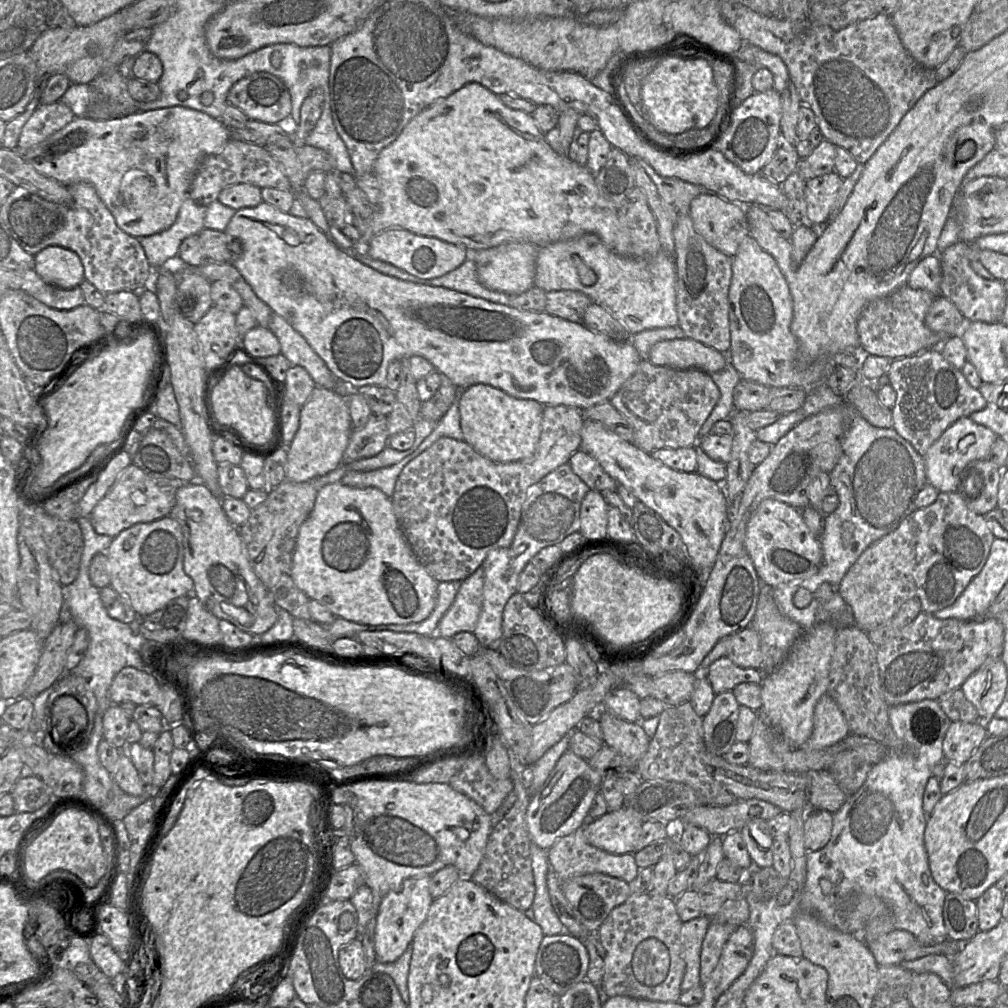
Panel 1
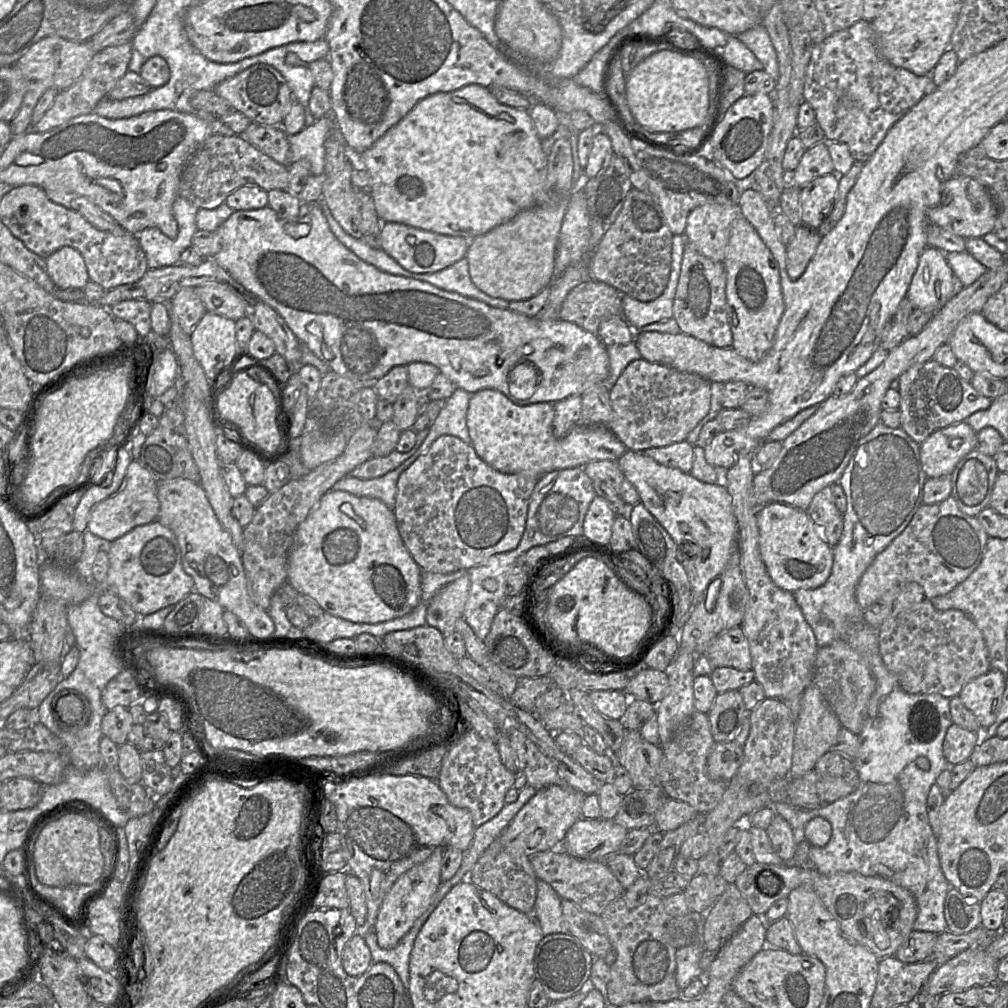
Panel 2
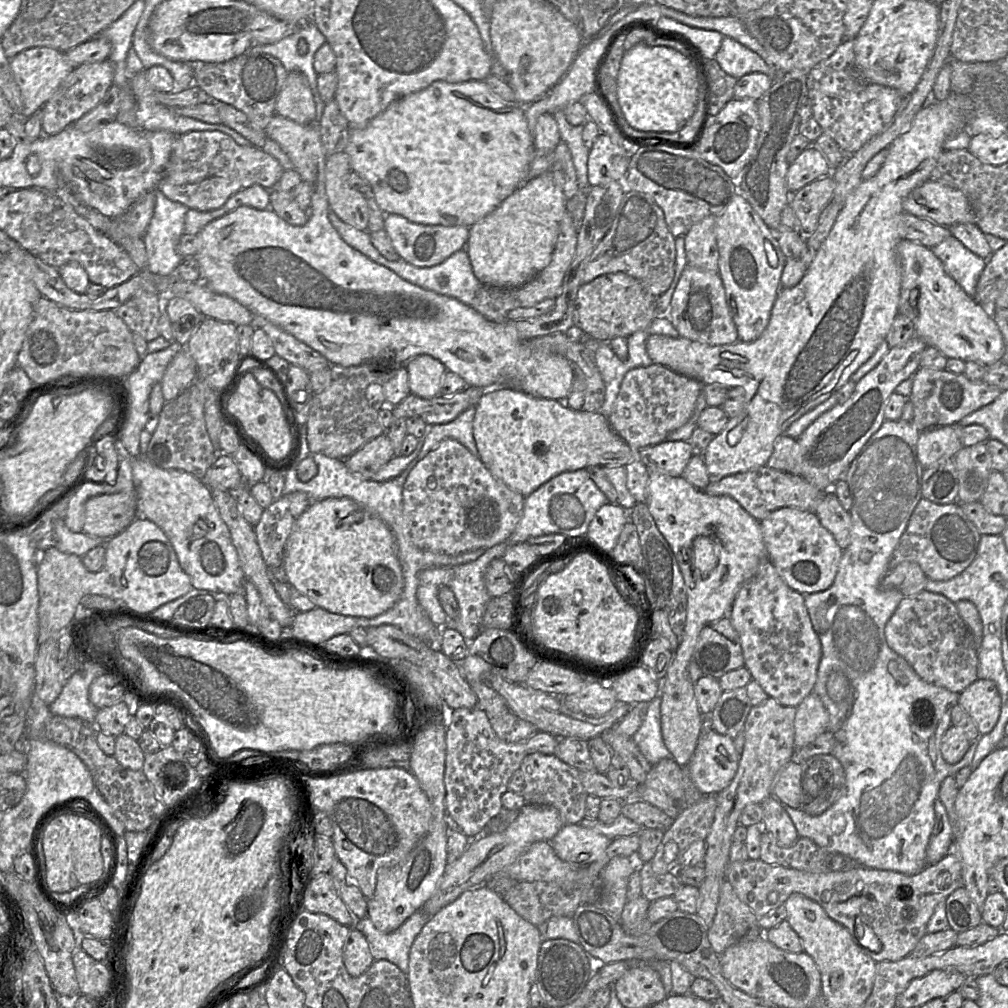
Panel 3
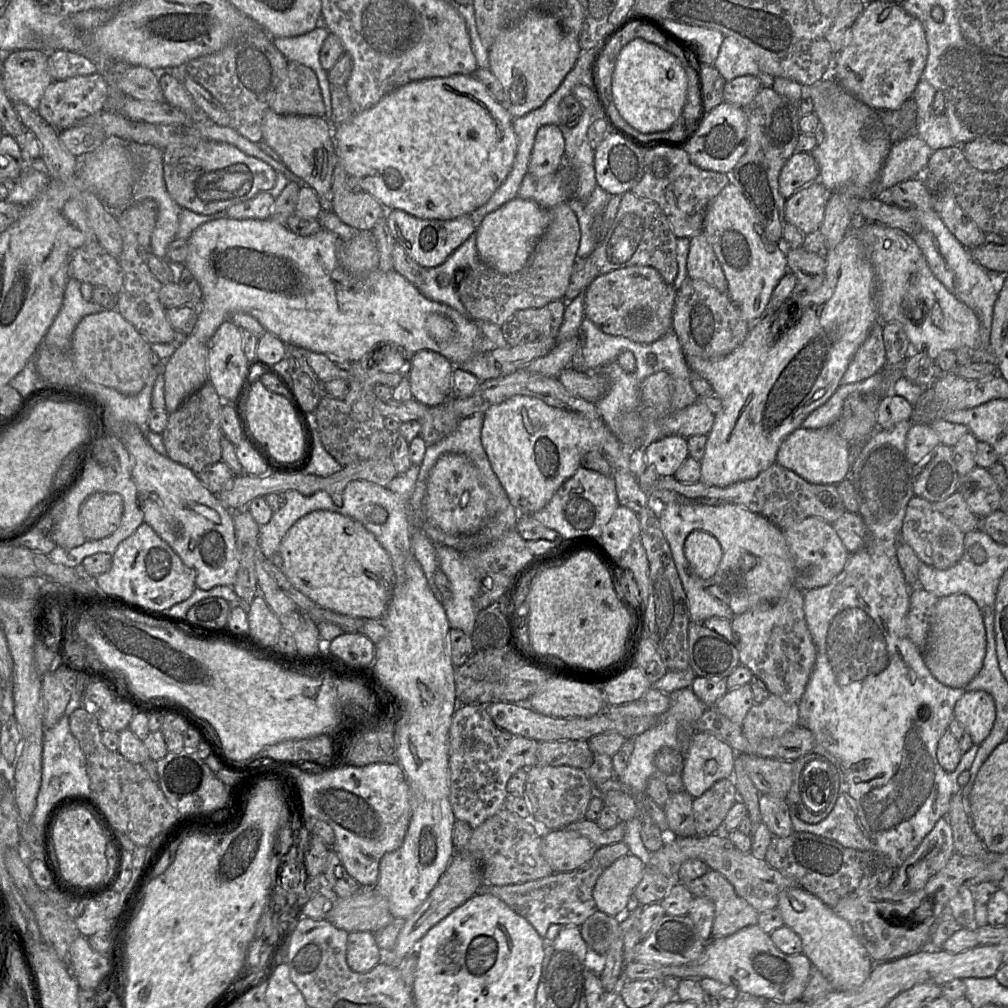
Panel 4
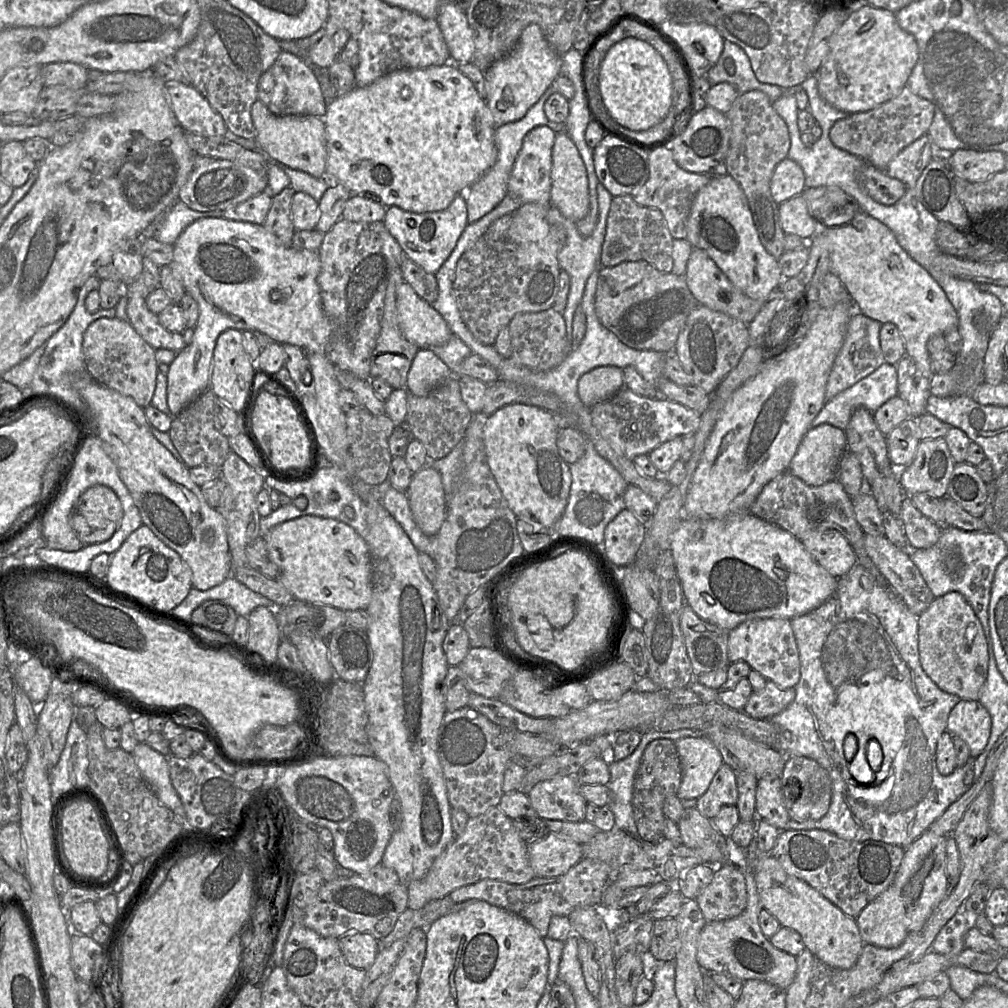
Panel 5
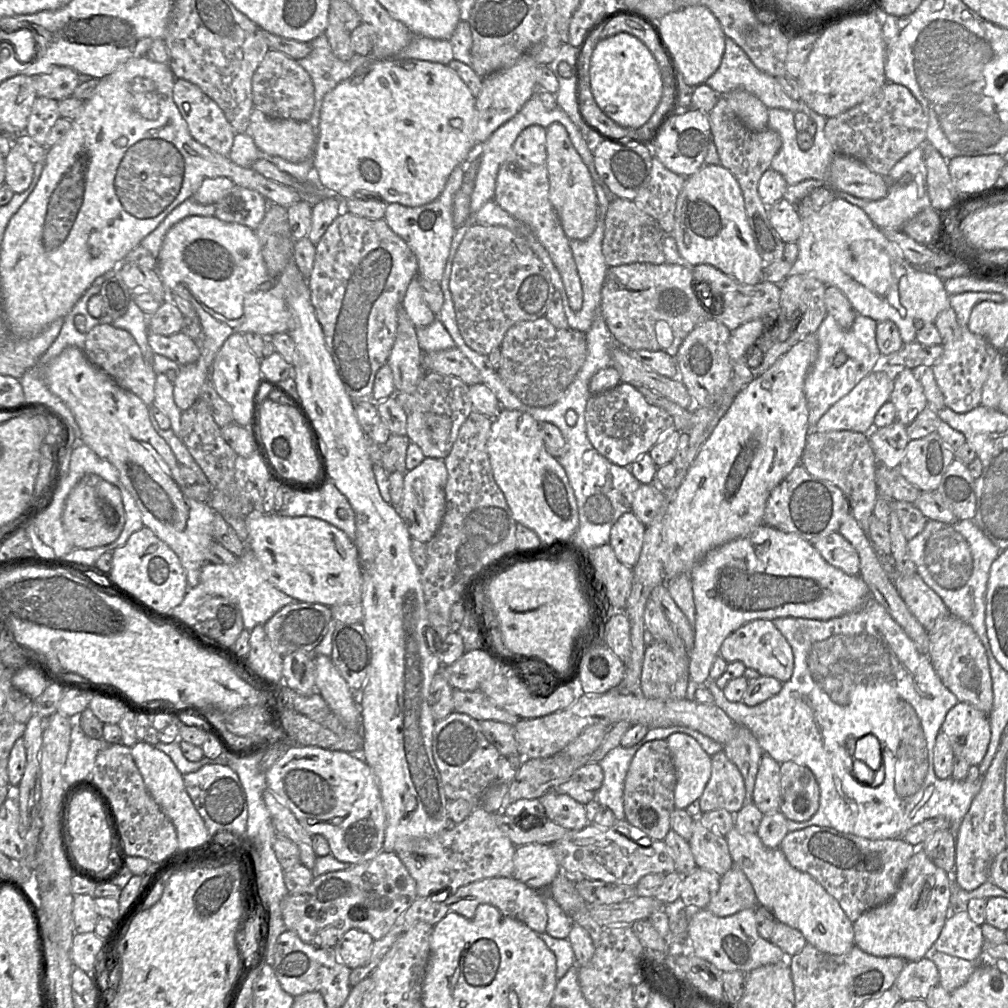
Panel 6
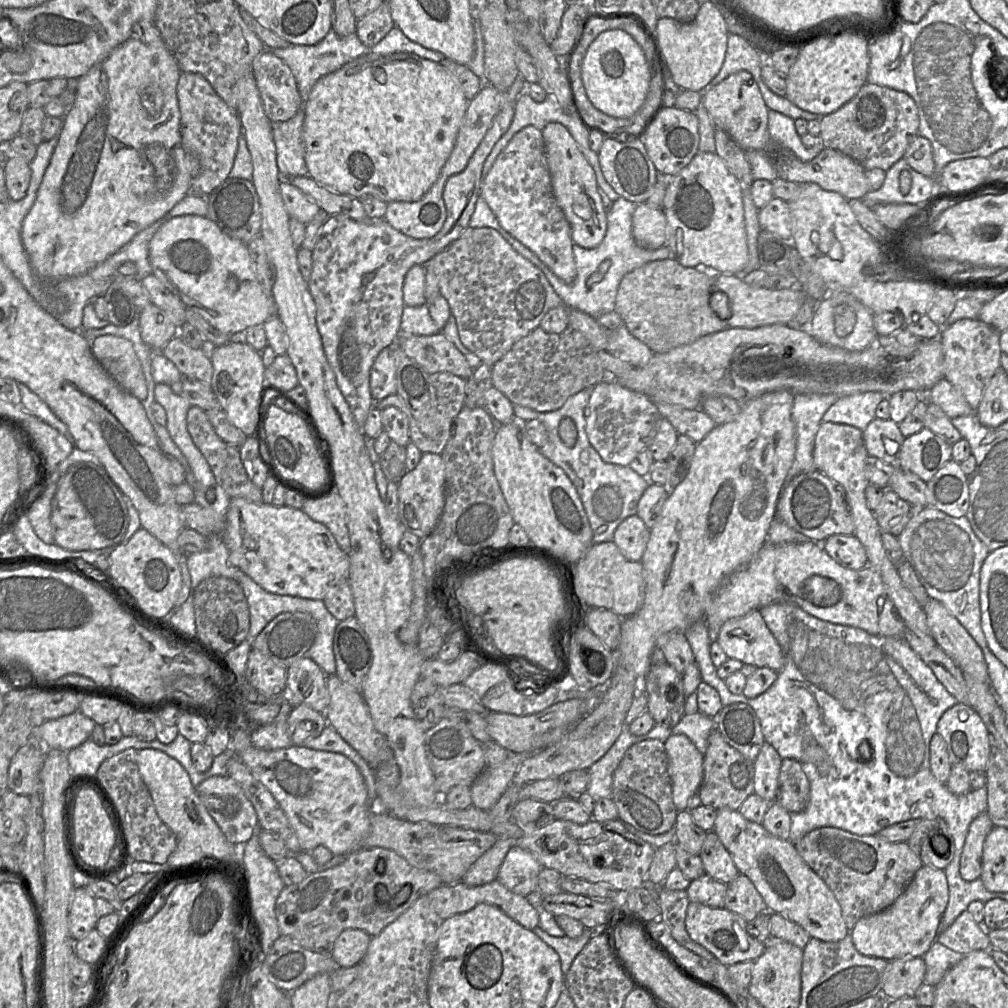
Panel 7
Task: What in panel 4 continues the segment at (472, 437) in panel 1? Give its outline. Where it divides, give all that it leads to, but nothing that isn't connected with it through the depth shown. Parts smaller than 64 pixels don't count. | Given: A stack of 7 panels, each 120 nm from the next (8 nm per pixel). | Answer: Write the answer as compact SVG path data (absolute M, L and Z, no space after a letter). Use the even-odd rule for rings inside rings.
M514 395L486 411L481 442L493 472L519 515L532 515L545 507L559 487L581 466L580 460L584 454L598 451L605 458L614 457L620 453L621 445L601 418L589 420L578 413L525 395Z

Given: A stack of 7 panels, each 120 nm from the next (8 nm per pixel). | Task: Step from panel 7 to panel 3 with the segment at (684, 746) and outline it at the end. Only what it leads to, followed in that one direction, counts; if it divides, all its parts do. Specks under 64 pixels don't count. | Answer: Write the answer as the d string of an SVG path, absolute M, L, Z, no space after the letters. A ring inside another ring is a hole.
M712 730L700 737L687 765L695 786L708 796L718 794L730 785L739 761L733 739Z

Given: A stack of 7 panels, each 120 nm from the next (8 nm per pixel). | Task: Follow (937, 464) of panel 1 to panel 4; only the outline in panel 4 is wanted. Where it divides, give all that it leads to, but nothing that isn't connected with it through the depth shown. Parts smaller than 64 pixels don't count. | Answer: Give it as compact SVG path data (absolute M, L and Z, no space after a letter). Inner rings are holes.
M913 423L906 435L906 455L913 465L926 458L940 443L930 424Z

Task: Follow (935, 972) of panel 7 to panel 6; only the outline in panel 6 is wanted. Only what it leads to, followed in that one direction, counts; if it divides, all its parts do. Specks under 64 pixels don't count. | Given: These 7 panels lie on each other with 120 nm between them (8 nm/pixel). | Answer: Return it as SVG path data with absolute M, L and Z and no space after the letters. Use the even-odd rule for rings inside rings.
M932 950L928 957L939 970L939 985L950 993L964 985L976 968L976 962L935 950Z

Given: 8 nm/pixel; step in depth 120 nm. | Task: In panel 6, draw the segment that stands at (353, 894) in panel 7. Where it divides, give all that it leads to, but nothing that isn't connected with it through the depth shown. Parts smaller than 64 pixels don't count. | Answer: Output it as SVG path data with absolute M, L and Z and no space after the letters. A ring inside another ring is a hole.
M381 851L374 858L348 869L328 872L314 877L301 894L288 893L281 901L281 912L288 930L294 931L302 941L318 948L334 948L350 929L368 933L374 940L386 935L396 919L416 900L416 882L395 852Z

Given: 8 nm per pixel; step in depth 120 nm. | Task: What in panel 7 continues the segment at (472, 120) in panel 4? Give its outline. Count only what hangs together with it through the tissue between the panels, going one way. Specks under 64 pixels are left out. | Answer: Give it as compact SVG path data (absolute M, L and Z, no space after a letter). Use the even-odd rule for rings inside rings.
M413 53L368 54L353 59L320 78L310 91L302 128L308 175L357 199L373 196L385 203L418 201L449 158L468 102L457 80L440 63Z

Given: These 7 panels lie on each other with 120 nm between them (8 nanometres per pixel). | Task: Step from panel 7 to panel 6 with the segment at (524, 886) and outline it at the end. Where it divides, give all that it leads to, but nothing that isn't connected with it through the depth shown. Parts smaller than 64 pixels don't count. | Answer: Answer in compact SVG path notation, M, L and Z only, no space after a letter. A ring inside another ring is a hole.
M550 844L517 846L513 857L513 878L534 890L547 890L561 872L554 847Z

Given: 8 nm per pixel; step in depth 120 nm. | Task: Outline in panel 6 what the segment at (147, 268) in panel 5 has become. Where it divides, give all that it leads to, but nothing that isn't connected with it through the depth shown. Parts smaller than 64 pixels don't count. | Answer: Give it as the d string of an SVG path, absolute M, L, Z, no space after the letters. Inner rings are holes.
M149 332L148 343L154 354L162 355L179 366L192 364L200 357L200 349L194 340L182 332L169 336Z

